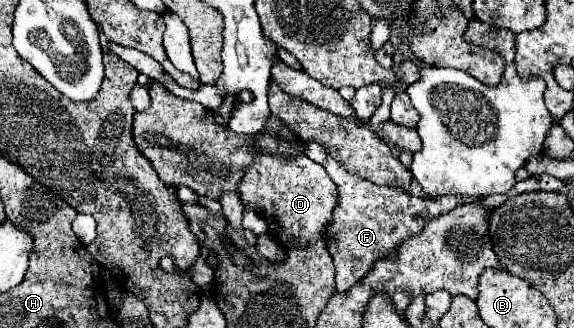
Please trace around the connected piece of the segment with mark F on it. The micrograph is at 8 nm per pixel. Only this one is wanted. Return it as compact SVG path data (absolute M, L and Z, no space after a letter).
M305 142L305 154L313 162L321 164L327 170L329 178L337 184L337 206L333 210L333 220L331 224L327 224L323 234L327 250L335 264L337 292L349 290L371 270L377 258L391 256L405 238L419 234L429 220L461 204L481 200L481 196L473 198L473 196L457 196L457 194L425 200L425 198L411 196L405 190L397 190L391 186L377 186L365 178L359 178L357 174L347 172L345 166L339 164L335 158L331 158L327 148L317 142Z

